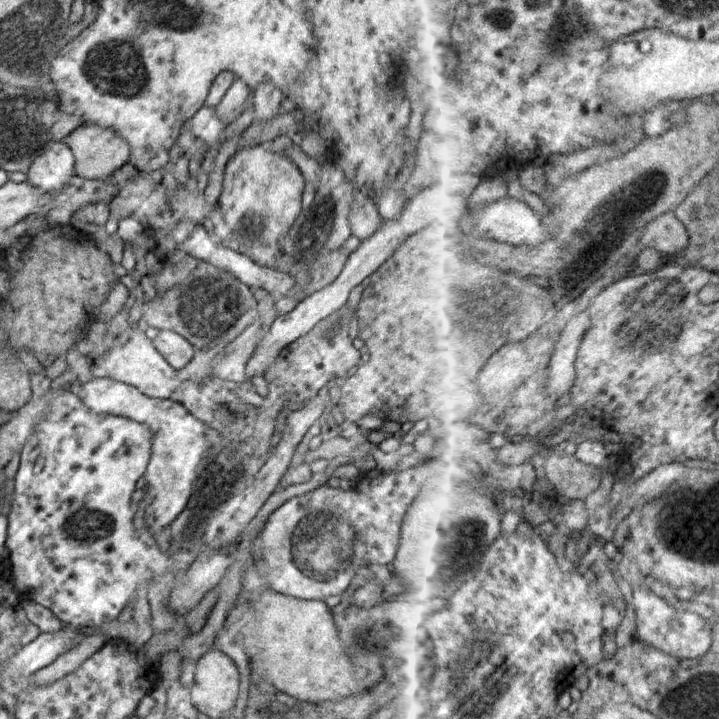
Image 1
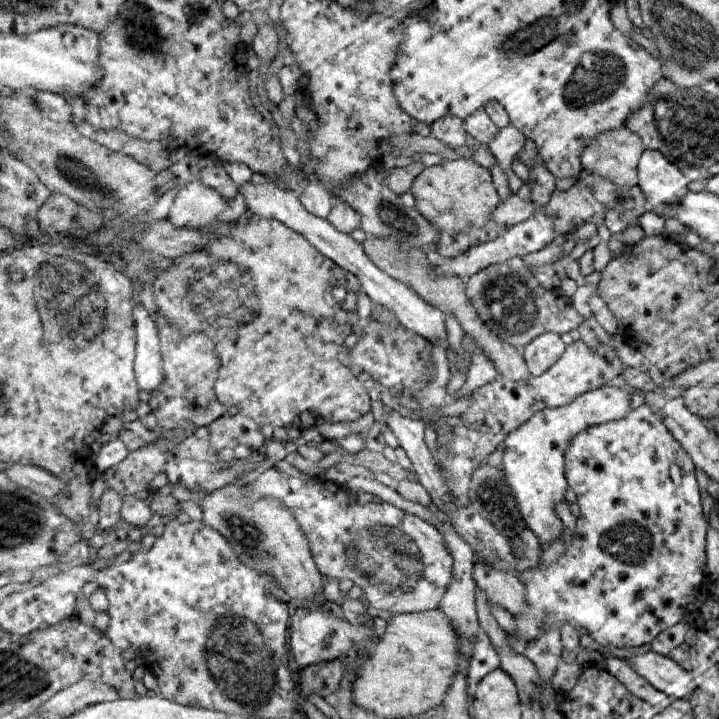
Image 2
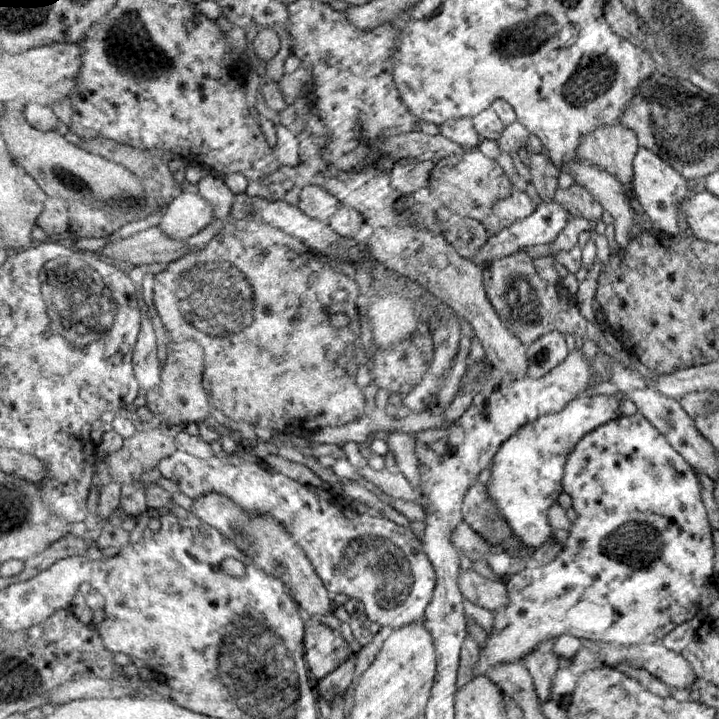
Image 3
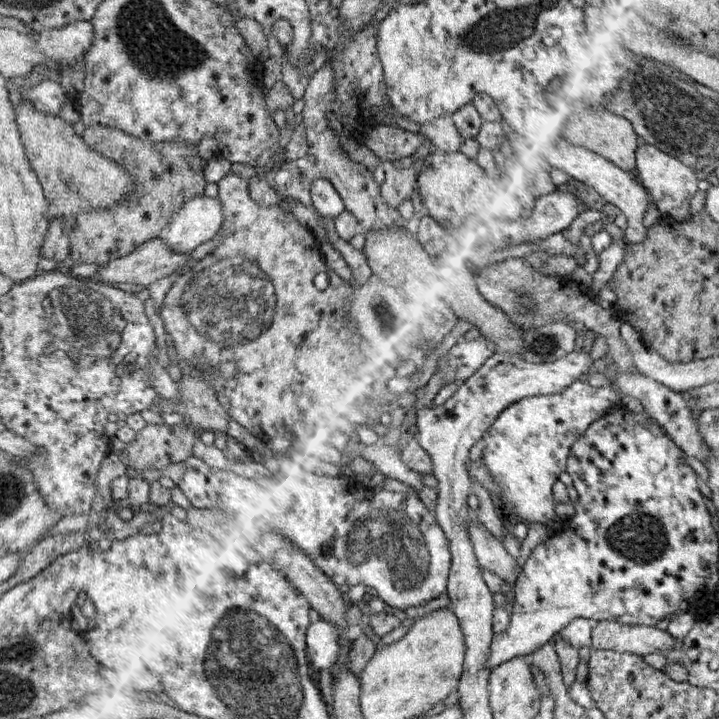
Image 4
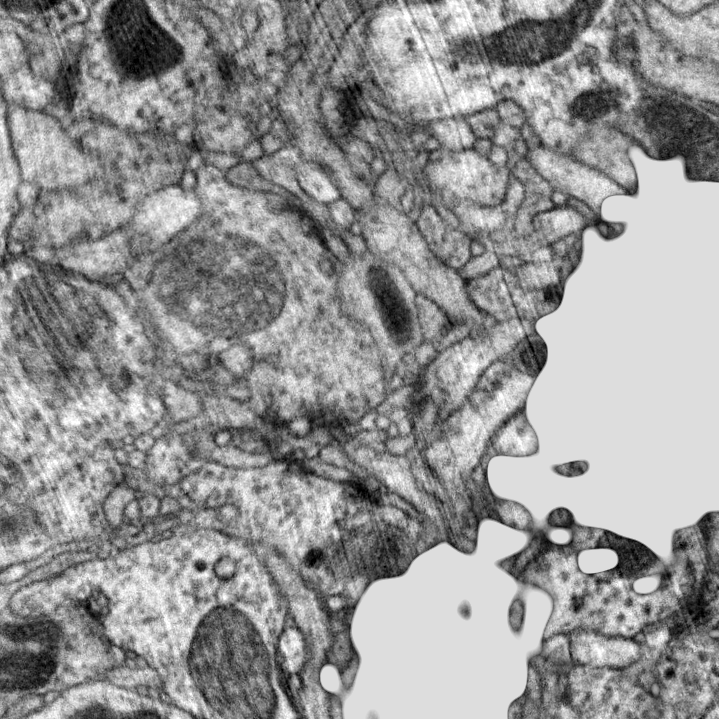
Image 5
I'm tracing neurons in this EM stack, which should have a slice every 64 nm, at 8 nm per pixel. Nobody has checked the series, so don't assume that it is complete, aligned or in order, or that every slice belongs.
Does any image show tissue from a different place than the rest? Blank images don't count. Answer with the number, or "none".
none

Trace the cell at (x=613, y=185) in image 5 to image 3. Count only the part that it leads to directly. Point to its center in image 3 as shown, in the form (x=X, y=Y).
(x=611, y=194)

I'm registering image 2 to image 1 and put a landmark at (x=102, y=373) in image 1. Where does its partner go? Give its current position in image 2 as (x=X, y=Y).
(x=613, y=383)

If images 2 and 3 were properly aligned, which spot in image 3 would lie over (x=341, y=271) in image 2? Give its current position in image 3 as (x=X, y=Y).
(x=344, y=273)

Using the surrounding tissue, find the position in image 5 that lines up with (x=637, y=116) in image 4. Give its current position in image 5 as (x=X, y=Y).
(x=654, y=143)

